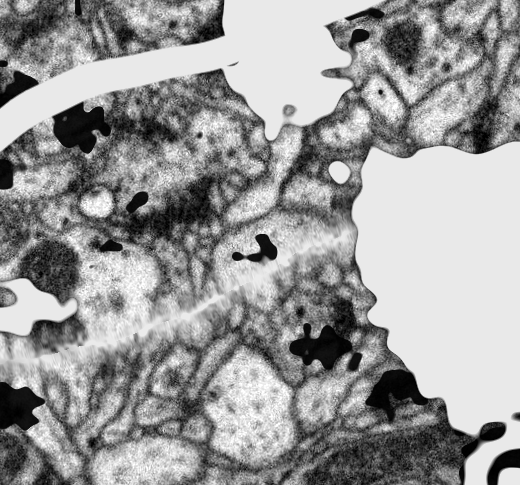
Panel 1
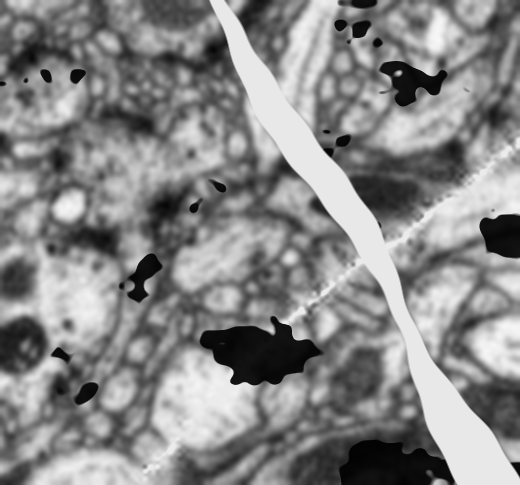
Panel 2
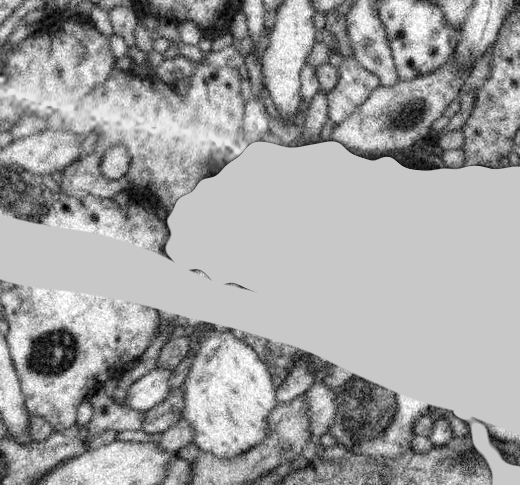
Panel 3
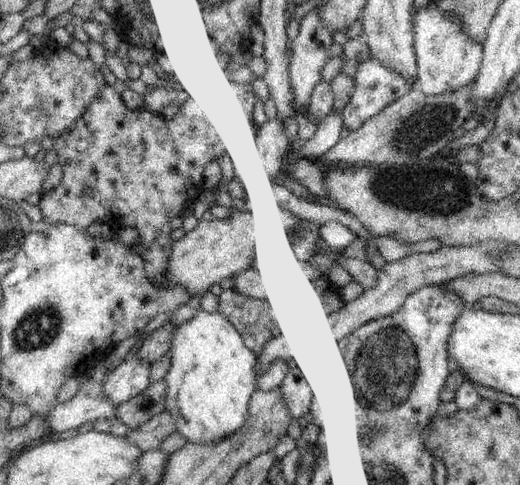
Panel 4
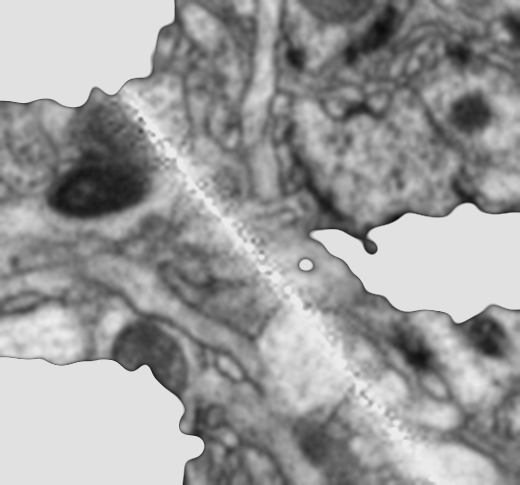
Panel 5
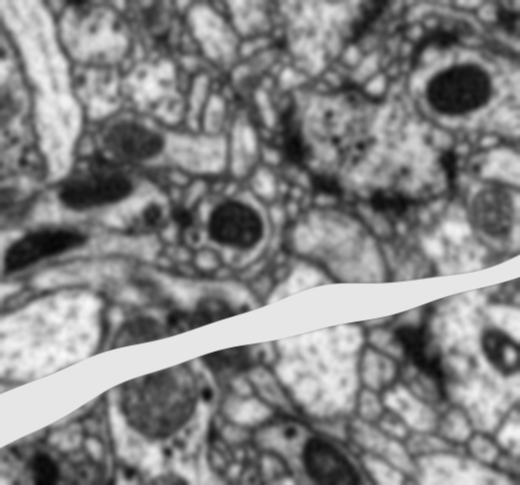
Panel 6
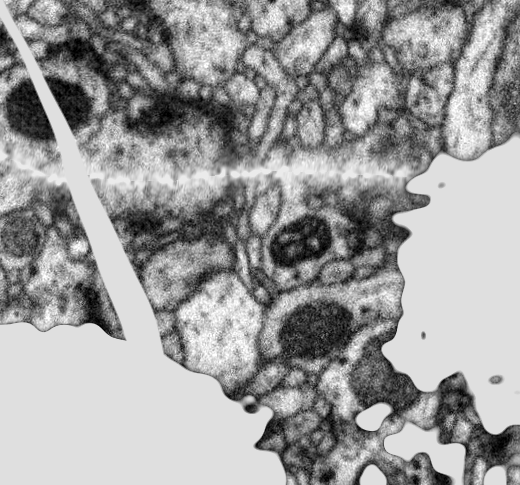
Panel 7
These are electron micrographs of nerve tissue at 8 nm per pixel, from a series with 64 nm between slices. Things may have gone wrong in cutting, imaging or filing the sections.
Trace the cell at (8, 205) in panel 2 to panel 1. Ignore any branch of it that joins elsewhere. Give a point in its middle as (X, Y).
(19, 186)

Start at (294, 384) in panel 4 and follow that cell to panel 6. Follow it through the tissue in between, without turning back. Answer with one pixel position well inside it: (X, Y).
(251, 412)

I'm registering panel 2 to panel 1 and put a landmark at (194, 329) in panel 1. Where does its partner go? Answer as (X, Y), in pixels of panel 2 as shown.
(145, 344)

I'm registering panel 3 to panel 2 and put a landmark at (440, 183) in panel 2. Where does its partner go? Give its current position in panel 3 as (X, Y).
(424, 164)

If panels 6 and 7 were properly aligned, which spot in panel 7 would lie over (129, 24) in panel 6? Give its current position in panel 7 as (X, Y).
(399, 19)

